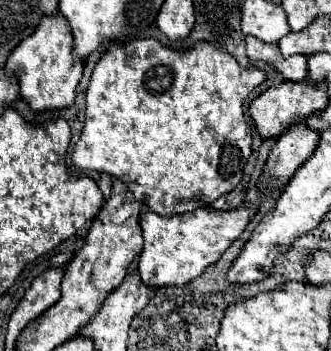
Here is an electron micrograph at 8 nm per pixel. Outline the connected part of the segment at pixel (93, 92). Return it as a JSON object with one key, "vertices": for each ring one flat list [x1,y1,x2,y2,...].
{"vertices":[[157,39,111,45,91,75,85,127,71,153,73,167,83,173,93,171,117,177,137,201,161,217,207,207,239,185,251,155,251,131,245,123,243,101,265,81,265,73,245,69,245,81,241,75,243,67,229,53,213,49,213,45,195,45,185,53,163,47]]}

